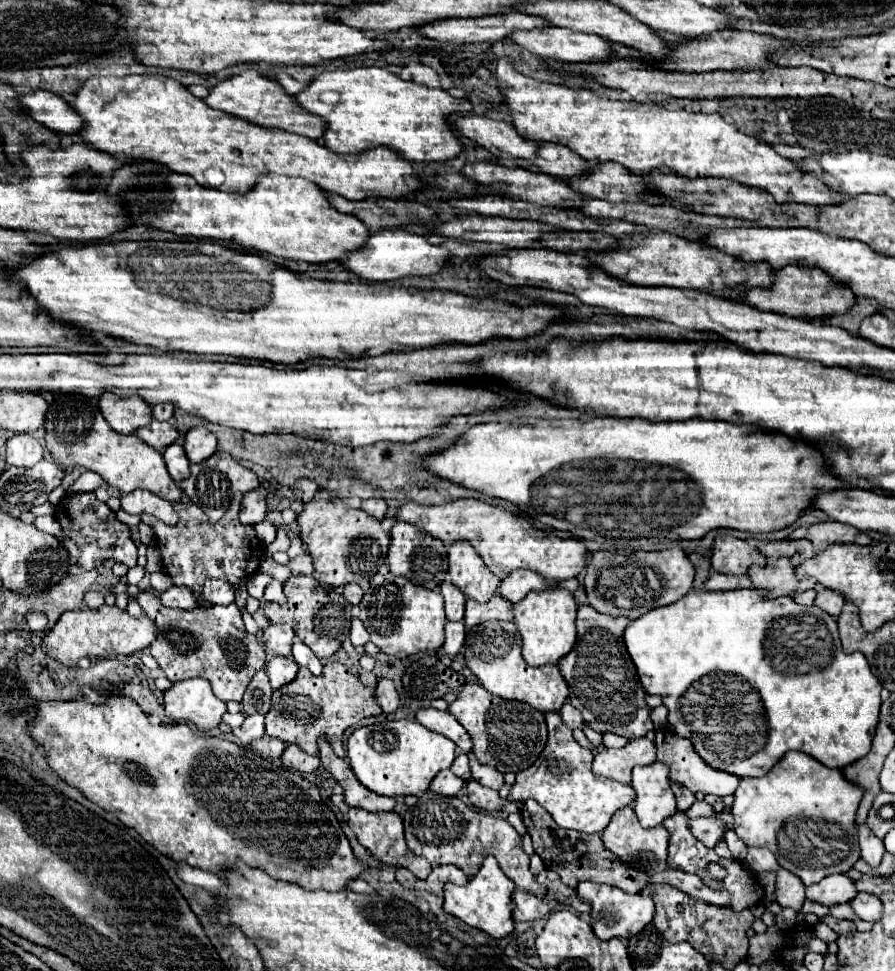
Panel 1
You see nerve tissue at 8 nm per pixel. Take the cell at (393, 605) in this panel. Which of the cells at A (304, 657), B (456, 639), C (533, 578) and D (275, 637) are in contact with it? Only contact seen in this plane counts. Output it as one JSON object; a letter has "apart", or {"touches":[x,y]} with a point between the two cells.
{"A":"apart","B":{"touches":[444,633]},"C":"apart","D":"apart"}

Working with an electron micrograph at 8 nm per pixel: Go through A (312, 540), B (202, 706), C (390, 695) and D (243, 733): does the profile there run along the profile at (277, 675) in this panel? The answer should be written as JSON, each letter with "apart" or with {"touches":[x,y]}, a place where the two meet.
{"A":"apart","B":"apart","C":"apart","D":"apart"}

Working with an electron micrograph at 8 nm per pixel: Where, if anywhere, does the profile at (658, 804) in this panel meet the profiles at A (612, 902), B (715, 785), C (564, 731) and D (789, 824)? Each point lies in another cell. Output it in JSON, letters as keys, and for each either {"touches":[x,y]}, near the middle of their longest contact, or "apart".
{"A":"apart","B":{"touches":[667,766]},"C":{"touches":[635,792]},"D":"apart"}

